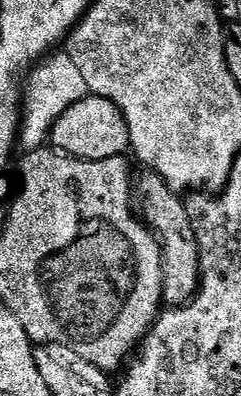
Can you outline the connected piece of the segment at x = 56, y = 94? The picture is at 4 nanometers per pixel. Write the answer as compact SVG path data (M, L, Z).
M58 50L53 54L47 55L29 73L28 79L24 84L24 111L20 125L20 144L26 152L35 152L36 149L43 147L50 139L52 126L68 106L80 102L88 94L84 77L80 75L80 70L76 62L65 51Z

